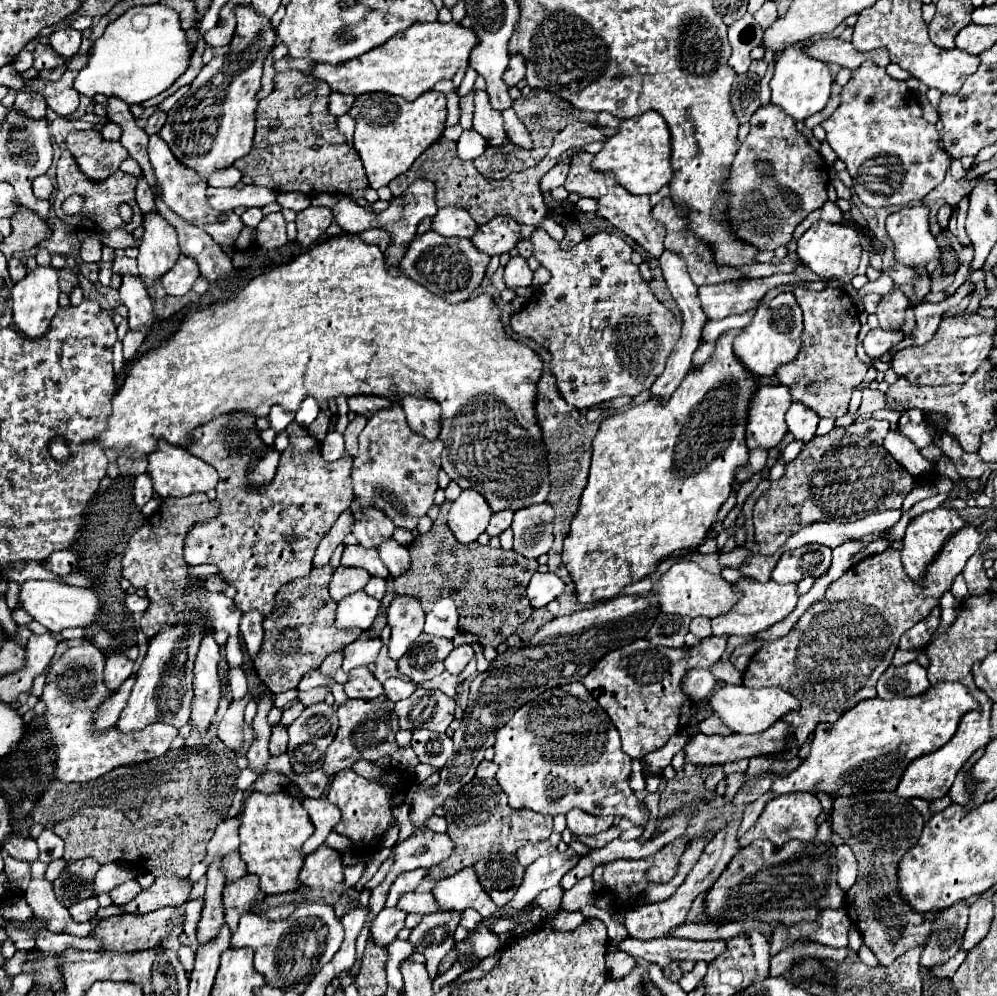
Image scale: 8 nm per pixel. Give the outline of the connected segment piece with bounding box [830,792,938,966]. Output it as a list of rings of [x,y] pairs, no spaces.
[[[860,792],[850,798],[836,798],[832,816],[832,832],[848,844],[858,860],[858,880],[846,892],[844,910],[852,924],[860,930],[864,944],[874,952],[880,966],[892,964],[900,954],[914,946],[924,946],[930,936],[934,914],[912,910],[902,898],[896,884],[896,868],[902,854],[916,844],[924,818],[896,792]]]

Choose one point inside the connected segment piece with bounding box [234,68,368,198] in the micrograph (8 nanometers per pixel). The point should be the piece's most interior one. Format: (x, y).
(297, 148)

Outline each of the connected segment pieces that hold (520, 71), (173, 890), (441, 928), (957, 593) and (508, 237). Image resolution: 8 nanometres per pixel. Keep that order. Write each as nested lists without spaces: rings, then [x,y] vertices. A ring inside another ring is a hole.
[[[514,54],[514,56],[510,58],[510,64],[508,64],[506,72],[504,72],[504,82],[506,82],[508,86],[516,86],[516,84],[524,78],[524,74],[526,74],[524,56],[522,56],[522,54]]]
[[[168,876],[168,878],[156,878],[154,884],[150,888],[144,888],[132,902],[120,906],[122,912],[128,914],[146,914],[158,908],[166,908],[166,906],[182,906],[188,900],[192,884],[184,878],[176,878],[176,876]]]
[[[434,912],[426,914],[422,922],[412,928],[410,942],[416,948],[416,952],[426,956],[426,966],[430,968],[430,976],[436,978],[438,962],[448,954],[448,950],[454,946],[454,930],[460,922],[460,912]]]
[[[962,573],[955,578],[951,587],[951,592],[959,602],[964,602],[966,598],[970,597],[970,594],[968,592],[966,582],[964,580]]]
[[[496,216],[488,224],[482,224],[476,228],[476,234],[472,234],[472,244],[476,246],[476,250],[490,256],[504,254],[504,252],[510,252],[520,240],[518,232],[520,232],[520,226],[512,218]]]

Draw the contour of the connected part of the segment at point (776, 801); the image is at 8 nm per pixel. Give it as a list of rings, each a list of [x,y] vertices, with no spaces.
[[[800,792],[800,794],[776,796],[766,804],[766,808],[760,814],[758,822],[738,840],[738,844],[740,844],[740,848],[744,848],[744,846],[750,846],[758,838],[766,838],[766,840],[770,840],[774,844],[784,844],[784,842],[790,842],[790,840],[808,842],[808,840],[812,840],[816,836],[816,818],[818,818],[820,812],[822,812],[820,800],[814,794]]]

